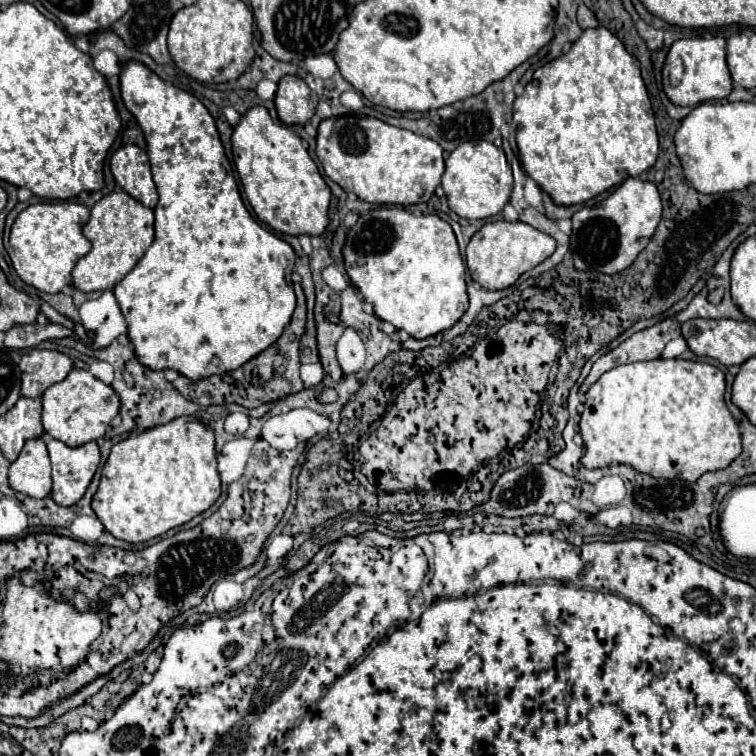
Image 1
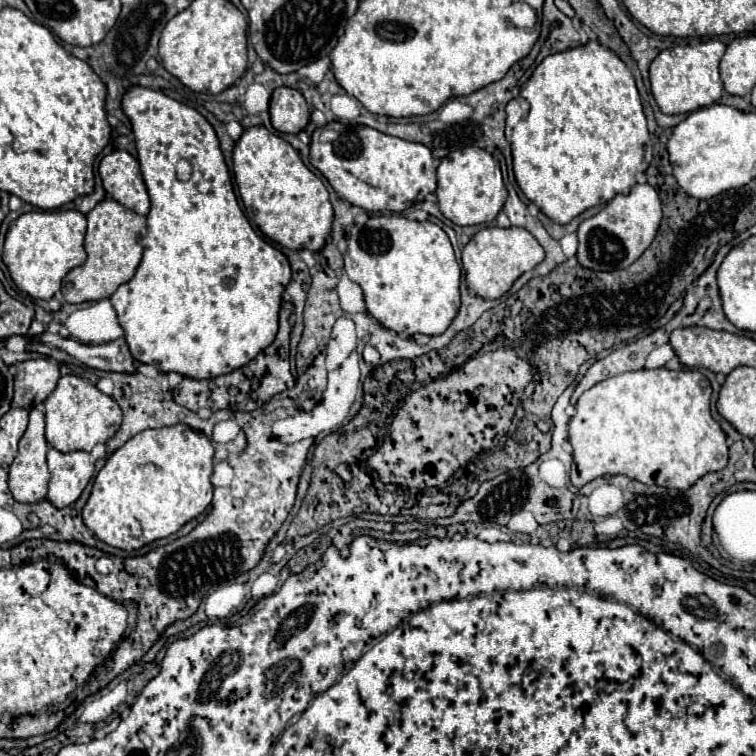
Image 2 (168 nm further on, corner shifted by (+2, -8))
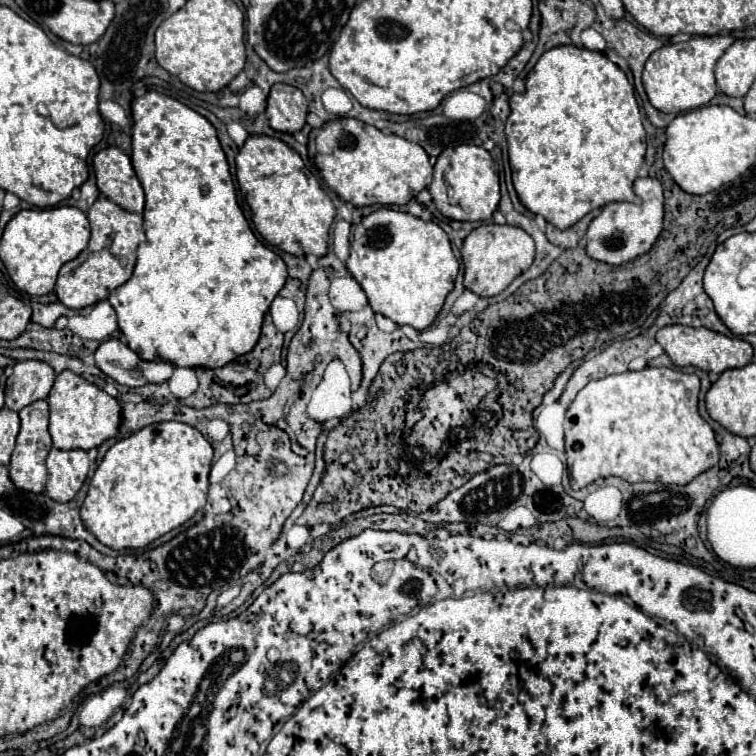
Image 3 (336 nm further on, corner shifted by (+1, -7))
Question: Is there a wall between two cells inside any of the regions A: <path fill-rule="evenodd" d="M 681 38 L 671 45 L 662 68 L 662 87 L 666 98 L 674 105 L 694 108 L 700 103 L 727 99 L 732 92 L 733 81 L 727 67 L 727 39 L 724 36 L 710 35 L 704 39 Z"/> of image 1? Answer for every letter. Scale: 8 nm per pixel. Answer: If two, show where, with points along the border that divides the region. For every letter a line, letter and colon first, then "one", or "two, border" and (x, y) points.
A: one

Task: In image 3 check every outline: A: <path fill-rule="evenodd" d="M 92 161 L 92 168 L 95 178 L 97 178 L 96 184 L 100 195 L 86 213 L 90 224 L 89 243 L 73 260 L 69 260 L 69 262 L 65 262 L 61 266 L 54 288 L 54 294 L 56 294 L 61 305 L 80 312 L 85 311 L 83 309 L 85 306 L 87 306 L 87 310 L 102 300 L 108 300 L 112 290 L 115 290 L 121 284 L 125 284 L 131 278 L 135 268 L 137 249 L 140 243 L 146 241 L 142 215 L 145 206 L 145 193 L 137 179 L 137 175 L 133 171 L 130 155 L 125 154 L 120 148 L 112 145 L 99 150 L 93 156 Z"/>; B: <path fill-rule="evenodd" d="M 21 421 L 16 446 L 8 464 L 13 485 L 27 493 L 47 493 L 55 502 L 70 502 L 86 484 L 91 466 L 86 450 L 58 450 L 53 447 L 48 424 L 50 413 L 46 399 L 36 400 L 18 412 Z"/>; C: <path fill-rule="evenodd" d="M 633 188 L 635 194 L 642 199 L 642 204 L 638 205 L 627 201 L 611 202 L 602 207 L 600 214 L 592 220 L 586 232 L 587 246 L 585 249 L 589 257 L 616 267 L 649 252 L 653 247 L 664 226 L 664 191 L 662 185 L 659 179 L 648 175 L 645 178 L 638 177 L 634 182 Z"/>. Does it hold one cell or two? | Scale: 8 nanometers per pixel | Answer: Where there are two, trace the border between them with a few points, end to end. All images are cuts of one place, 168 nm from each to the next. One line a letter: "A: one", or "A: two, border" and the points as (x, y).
A: two, border (100, 195), (105, 195), (124, 209), (141, 215)
B: two, border (52, 446), (47, 452), (45, 459), (47, 478), (44, 492)
C: one

